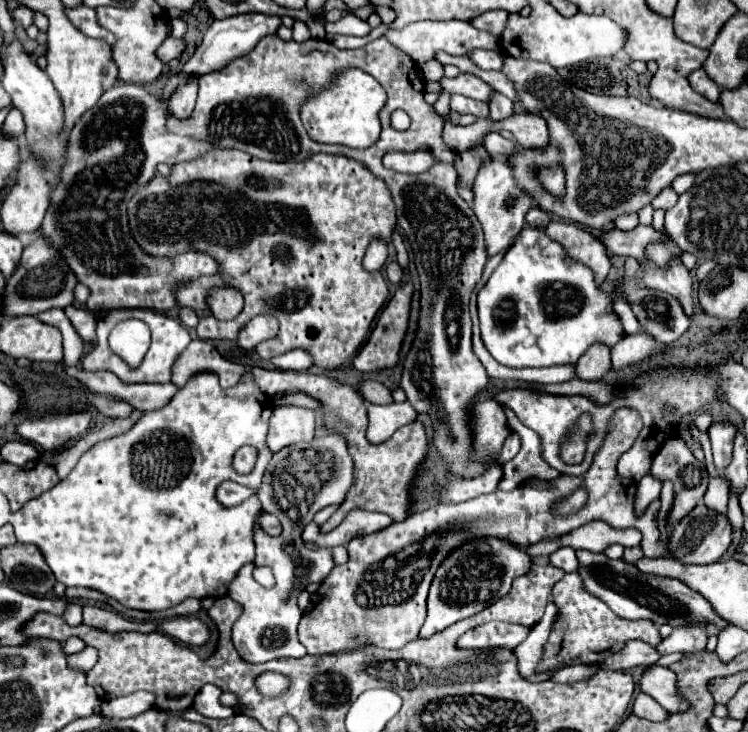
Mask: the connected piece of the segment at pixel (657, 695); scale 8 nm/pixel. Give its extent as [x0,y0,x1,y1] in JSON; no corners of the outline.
[642,668,690,714]

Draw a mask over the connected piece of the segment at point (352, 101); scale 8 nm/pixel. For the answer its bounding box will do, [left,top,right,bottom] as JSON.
[302,70,386,148]

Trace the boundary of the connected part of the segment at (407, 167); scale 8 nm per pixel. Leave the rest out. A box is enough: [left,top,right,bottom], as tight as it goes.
[382,152,434,174]

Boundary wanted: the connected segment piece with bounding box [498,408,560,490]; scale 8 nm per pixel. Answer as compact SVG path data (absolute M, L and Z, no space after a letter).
M504 408L504 412L508 416L510 430L518 432L522 438L522 450L518 452L518 456L514 456L504 464L504 476L498 484L498 490L514 490L534 478L542 478L542 480L558 478L560 472L550 468L550 464L546 464L546 460L542 458L540 436L534 430L522 426L520 420L508 408Z

